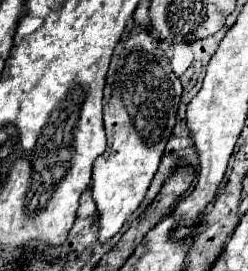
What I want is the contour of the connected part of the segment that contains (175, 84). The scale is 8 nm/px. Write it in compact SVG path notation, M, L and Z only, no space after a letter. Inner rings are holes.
M131 30L119 40L103 96L107 150L93 166L93 198L101 220L101 242L113 238L143 202L175 126L181 92L181 82L173 74L169 58L159 46L159 38L151 30Z

